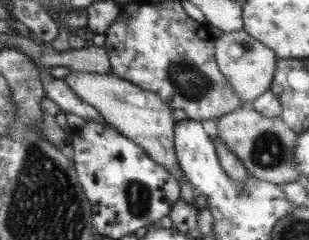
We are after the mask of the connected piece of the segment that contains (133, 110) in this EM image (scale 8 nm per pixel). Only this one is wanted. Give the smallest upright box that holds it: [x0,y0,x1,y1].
[62,71,185,181]

